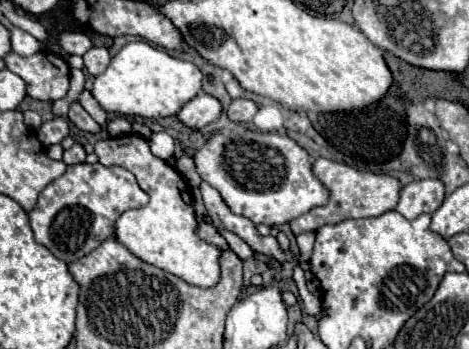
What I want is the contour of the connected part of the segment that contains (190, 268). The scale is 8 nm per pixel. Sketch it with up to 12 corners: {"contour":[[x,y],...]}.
{"contour":[[139,134],[95,144],[135,174],[149,204],[115,220],[137,258],[187,284],[219,282],[195,234],[191,190]]}

